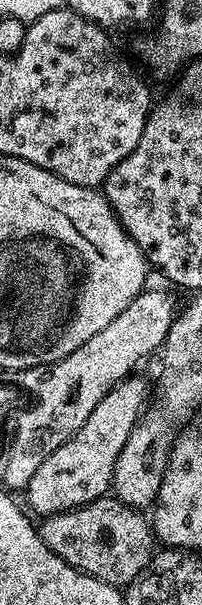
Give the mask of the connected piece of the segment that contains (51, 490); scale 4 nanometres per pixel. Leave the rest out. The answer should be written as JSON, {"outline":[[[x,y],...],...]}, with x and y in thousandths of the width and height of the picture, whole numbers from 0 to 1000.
{"outline":[[[668,625],[614,626],[535,653],[500,656],[480,676],[441,683],[441,696],[421,696],[411,707],[361,722],[342,722],[342,729],[262,742],[243,755],[203,762],[183,782],[144,788],[124,818],[139,835],[193,855],[366,845],[376,838],[416,838],[421,833],[515,823],[535,817],[579,755],[619,729],[639,729],[639,716],[658,716],[673,699],[688,698],[718,661],[733,658],[723,636]]]}

